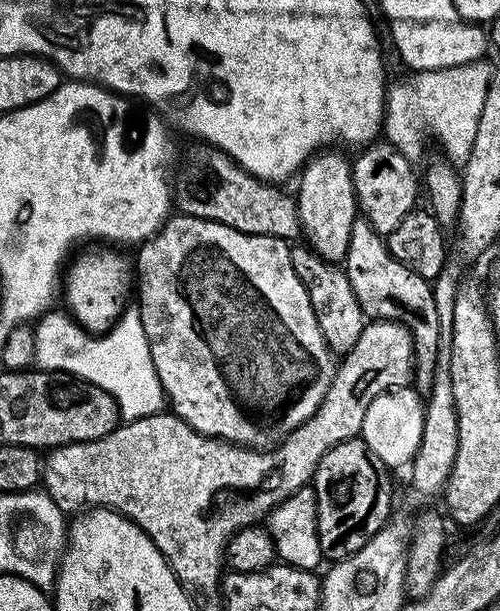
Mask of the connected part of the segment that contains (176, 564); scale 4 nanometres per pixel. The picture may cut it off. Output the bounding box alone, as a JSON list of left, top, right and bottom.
[41,321,414,590]

